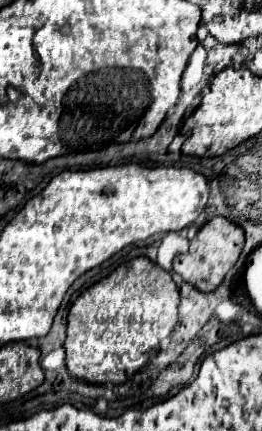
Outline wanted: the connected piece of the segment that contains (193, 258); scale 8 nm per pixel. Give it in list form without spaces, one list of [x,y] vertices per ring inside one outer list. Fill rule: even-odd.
[[[213,217],[199,233],[197,237],[189,243],[189,251],[185,255],[175,257],[173,261],[173,271],[187,283],[195,285],[199,291],[209,293],[215,291],[225,275],[229,273],[229,269],[237,263],[241,249],[245,245],[245,237],[243,237],[243,229],[231,221],[227,221],[225,217]]]

